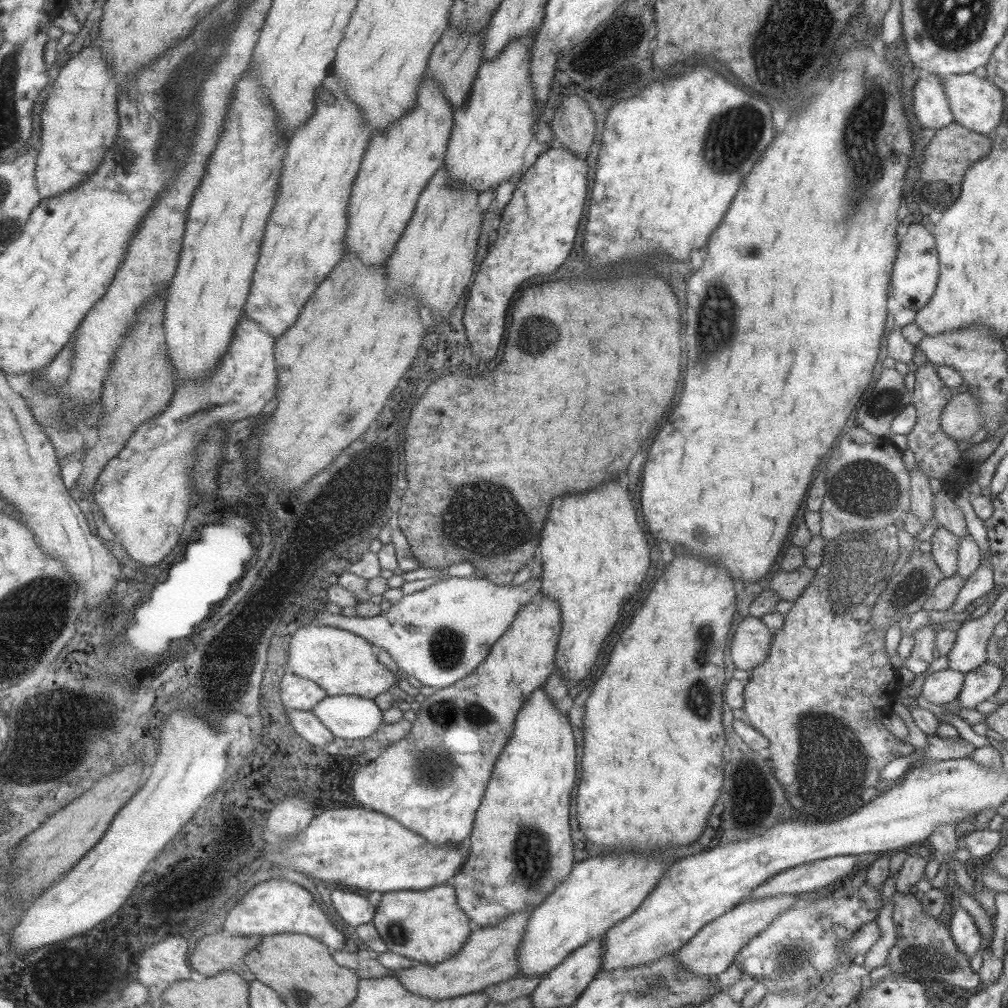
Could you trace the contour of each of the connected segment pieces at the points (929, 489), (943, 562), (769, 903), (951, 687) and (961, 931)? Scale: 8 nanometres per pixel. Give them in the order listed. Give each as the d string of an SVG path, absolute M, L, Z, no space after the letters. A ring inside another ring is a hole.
M914 465L908 472L910 476L910 510L921 524L933 521L934 483L930 481L919 466Z
M941 526L934 529L930 538L930 553L944 577L957 572L958 539L946 528Z
M784 894L770 896L769 898L758 898L739 902L728 912L705 924L701 930L695 932L695 936L689 938L689 942L675 952L677 962L682 968L687 968L693 975L713 977L724 972L733 963L733 958L753 936L759 931L763 932L777 916L779 912L791 908L796 900L795 895Z
M949 668L929 671L924 678L920 695L931 704L946 704L957 698L963 684L964 674Z
M957 908L951 914L949 932L951 932L951 939L957 947L957 951L961 951L965 957L969 957L969 960L977 951L980 951L980 932L970 914L963 908Z

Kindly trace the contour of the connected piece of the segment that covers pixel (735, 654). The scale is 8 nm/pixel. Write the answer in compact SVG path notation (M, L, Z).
M746 616L731 638L730 657L739 670L752 670L768 655L774 631L767 628L760 618Z

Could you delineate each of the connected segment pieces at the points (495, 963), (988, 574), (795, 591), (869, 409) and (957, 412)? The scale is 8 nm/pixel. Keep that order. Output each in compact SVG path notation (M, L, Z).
M537 907L511 914L501 925L481 927L473 932L465 947L453 959L437 965L419 964L414 968L396 971L396 976L407 991L428 997L431 1000L445 1000L479 993L489 986L517 978L519 971L519 946L527 934L531 914Z
M982 558L980 559L981 564L977 566L977 570L975 570L975 572L973 572L969 578L964 580L963 587L961 587L960 591L958 592L957 598L955 598L955 602L951 605L951 608L949 608L951 612L963 612L965 607L971 604L973 600L981 598L981 596L986 595L989 591L994 589L991 564L990 562L983 562Z
M805 566L791 572L777 572L771 577L769 589L774 590L781 600L793 602L807 588L814 574L813 568Z
M884 368L873 385L859 397L854 425L877 437L889 437L891 420L910 403L903 378L893 368Z
M967 392L953 395L939 415L939 429L949 439L958 442L968 440L981 429L980 414L976 407L976 400Z

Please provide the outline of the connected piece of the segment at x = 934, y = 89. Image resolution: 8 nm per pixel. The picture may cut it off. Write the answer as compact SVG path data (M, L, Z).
M930 73L925 79L919 79L913 86L912 96L911 110L922 128L936 131L954 121L941 77Z

